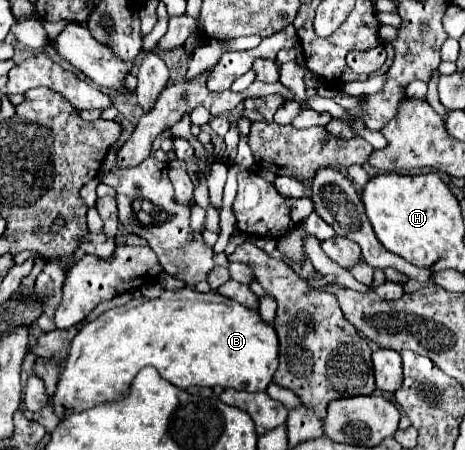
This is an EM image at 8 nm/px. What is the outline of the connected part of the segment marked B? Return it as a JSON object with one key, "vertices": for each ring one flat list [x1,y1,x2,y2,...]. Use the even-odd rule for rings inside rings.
{"vertices":[[189,286,175,291,164,290,155,300,141,296,129,300,119,308,107,310,79,330,79,334,71,340,71,350,59,376,57,392,53,398,53,412,63,420,69,412,83,412,99,402,111,402,113,398,119,398,129,390,135,374,145,366,157,368,161,378,175,384,177,388,221,386,257,392,265,390,271,382,279,364,277,358,279,340,275,328,265,324,259,312,249,310,213,291,200,293]]}

